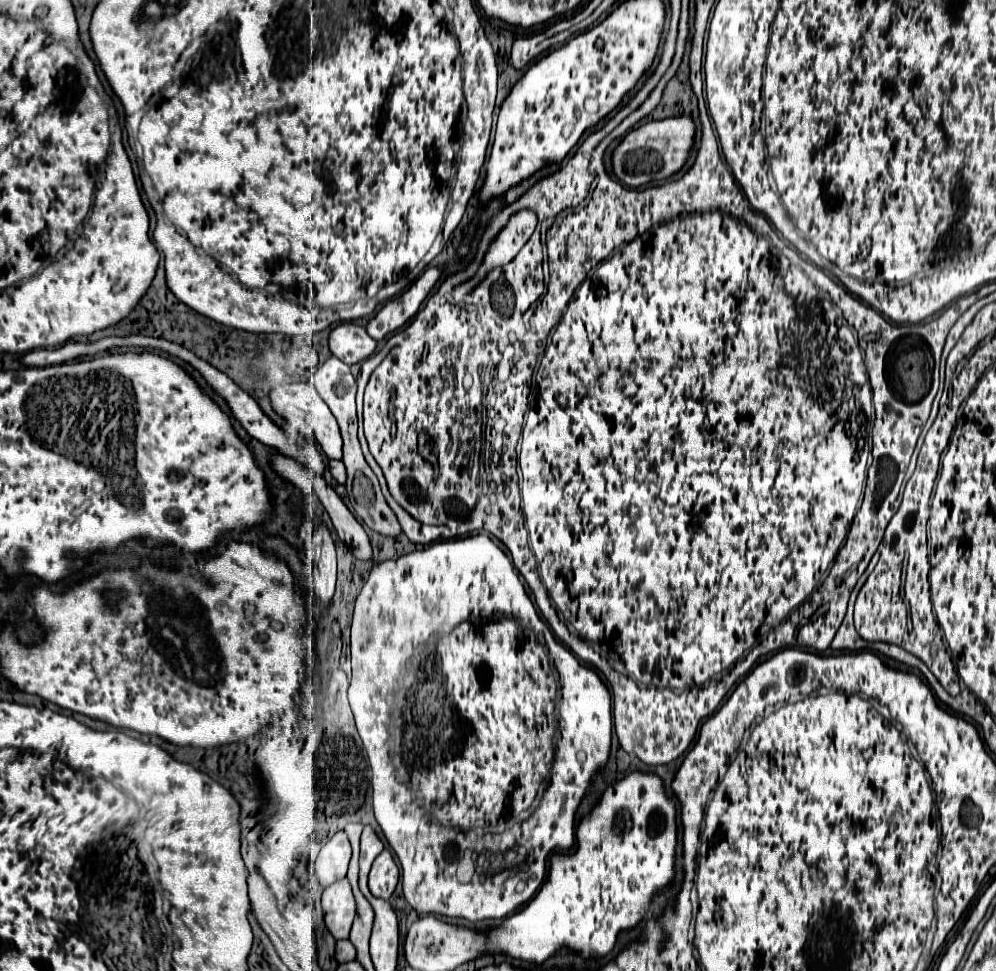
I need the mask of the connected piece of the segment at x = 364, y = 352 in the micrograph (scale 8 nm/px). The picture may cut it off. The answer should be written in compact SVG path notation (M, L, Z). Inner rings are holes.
M339 323L329 333L331 355L341 359L347 365L365 361L377 347L377 341L371 339L365 327L355 323Z

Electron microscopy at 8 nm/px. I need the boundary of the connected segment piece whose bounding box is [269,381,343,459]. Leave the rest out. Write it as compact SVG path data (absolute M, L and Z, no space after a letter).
M307 381L303 383L291 383L291 385L279 385L273 387L269 391L269 399L271 399L271 407L273 411L283 417L287 421L287 425L291 425L293 429L297 429L299 433L303 433L307 439L315 441L319 445L319 449L329 457L329 459L341 459L341 433L337 427L337 421L333 417L333 413L329 411L329 407L325 405L325 401L317 395L315 387Z

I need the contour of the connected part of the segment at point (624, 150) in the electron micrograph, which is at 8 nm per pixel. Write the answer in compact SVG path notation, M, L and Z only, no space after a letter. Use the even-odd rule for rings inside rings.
M685 115L645 123L637 129L629 131L627 137L623 141L619 141L619 145L613 149L613 155L611 155L613 175L629 187L659 183L683 167L683 163L689 155L689 149L693 145L693 135L695 135L695 125Z

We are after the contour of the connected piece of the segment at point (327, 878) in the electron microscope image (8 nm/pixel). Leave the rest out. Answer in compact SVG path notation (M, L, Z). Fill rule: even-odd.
M339 831L327 841L327 845L321 849L313 865L313 873L317 875L319 885L329 887L331 883L343 879L347 873L349 859L351 859L351 845L347 841L347 835Z

